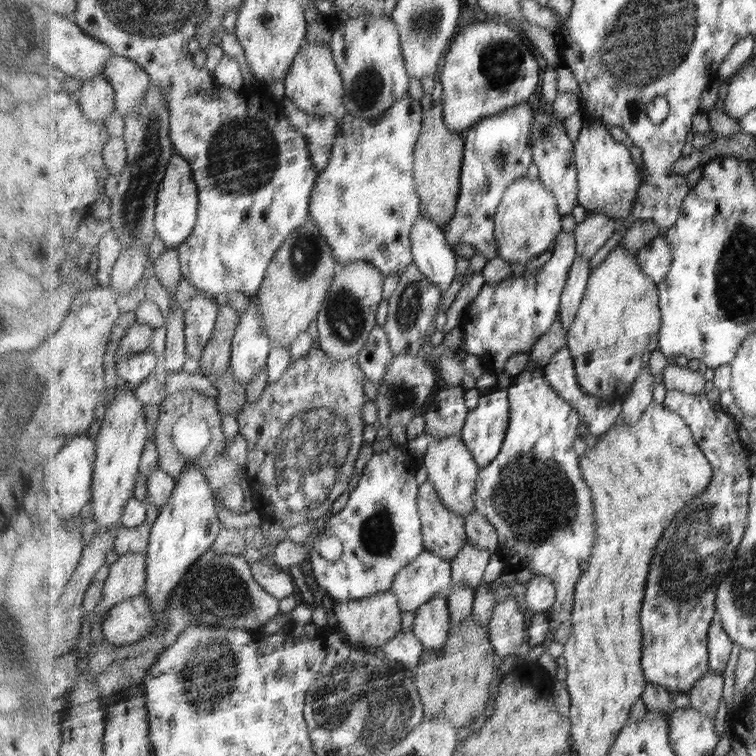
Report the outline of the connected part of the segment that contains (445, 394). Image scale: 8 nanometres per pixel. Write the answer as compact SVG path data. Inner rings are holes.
M444 386L424 409L425 433L430 438L447 438L460 434L470 410L465 404L465 388Z

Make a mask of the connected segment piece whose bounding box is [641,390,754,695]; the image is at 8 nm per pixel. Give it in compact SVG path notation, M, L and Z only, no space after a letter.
M669 390L662 403L671 412L680 414L685 419L693 431L695 440L714 468L714 478L712 478L710 488L675 514L675 519L673 519L675 524L671 524L666 534L662 536L662 540L659 541L641 610L644 674L648 682L660 684L675 695L678 692L689 694L694 690L695 685L711 671L708 634L717 613L717 592L719 585L729 574L729 569L733 566L733 561L737 556L738 546L746 535L747 522L749 522L750 488L754 474L749 468L752 451L739 438L741 424L728 413L727 408L721 407L720 411L715 411L714 402L707 399L707 392L687 394L679 390Z

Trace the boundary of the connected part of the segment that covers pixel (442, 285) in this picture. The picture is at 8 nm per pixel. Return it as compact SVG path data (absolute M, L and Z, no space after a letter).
M422 216L412 230L412 254L421 273L445 294L457 278L457 258L443 227Z

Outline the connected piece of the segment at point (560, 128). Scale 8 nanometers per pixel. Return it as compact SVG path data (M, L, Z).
M546 107L544 111L535 112L534 125L532 126L532 146L534 164L539 170L538 178L553 191L562 215L568 216L580 202L578 201L578 167L575 162L575 143L571 142L571 138L567 136L564 119L557 117L554 111Z

